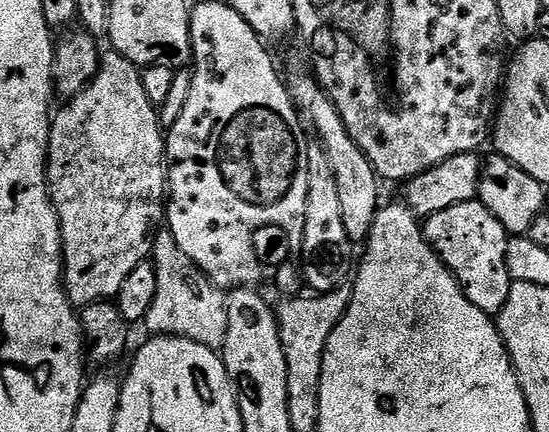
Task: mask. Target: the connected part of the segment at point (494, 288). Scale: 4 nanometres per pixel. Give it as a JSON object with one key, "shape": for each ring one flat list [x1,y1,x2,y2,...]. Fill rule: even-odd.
{"shape":[[473,200,427,215,422,229,430,248,456,277,456,283,462,287,470,304,482,308,487,314,499,315,513,283,506,268,506,244,510,235,499,220,481,202]]}

